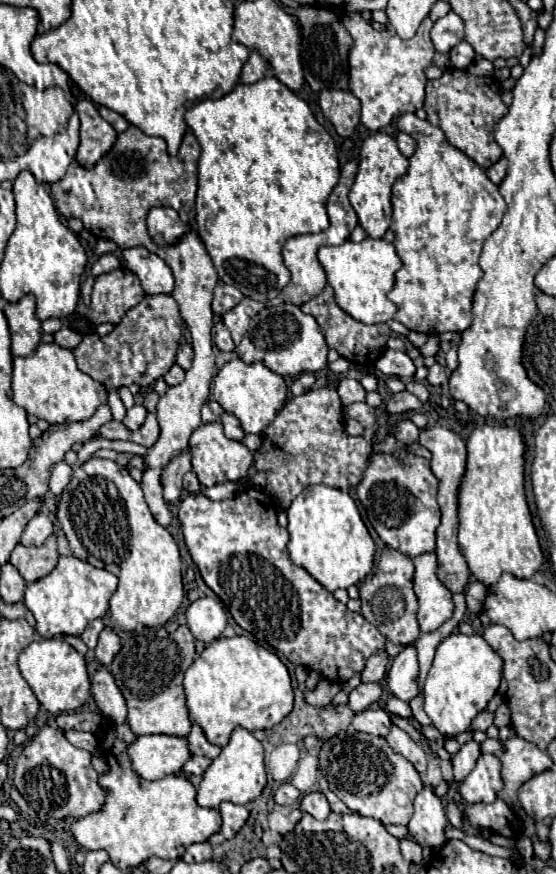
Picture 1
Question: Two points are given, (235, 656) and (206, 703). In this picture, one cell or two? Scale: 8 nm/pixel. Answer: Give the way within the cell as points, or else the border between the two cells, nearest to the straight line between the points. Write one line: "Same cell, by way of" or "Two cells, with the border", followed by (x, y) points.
Same cell, by way of (230, 687)

